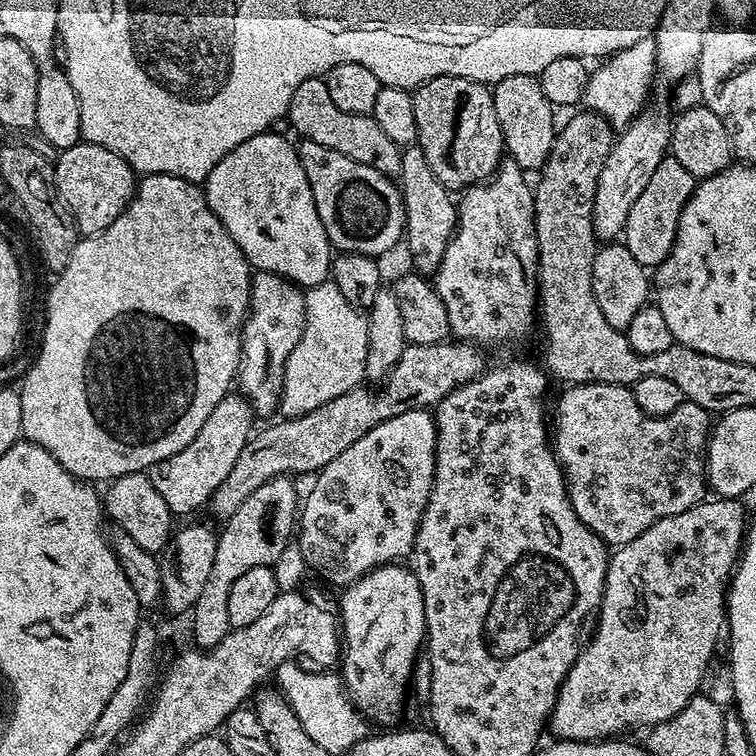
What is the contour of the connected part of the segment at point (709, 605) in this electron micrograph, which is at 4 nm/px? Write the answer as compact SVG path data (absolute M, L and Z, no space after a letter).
M705 498L690 510L682 510L682 514L674 514L670 518L662 518L654 522L654 526L638 534L634 542L619 545L611 553L608 573L605 576L604 597L594 621L594 631L587 643L581 647L580 657L574 662L574 666L570 666L552 711L550 732L553 732L553 737L562 740L606 740L619 737L627 728L647 730L654 724L661 724L674 718L674 714L678 714L678 710L682 710L682 706L686 706L686 702L690 702L692 697L701 691L700 683L703 682L704 675L708 672L708 663L711 662L712 655L716 652L716 643L719 640L721 643L722 640L722 629L726 624L728 585L744 547L746 515L744 516L744 508L740 503L739 499Z

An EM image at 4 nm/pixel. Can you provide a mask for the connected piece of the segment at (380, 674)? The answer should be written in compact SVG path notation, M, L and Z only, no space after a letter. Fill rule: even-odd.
M400 562L383 564L341 592L338 624L342 629L342 659L338 668L344 671L342 683L347 697L373 725L399 725L404 695L408 688L410 692L418 667L416 655L421 655L426 644L424 599L416 573Z

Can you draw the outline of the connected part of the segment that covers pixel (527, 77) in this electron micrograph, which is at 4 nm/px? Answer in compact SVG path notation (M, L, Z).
M514 74L511 78L502 78L502 82L492 88L492 97L494 114L498 114L498 126L504 135L507 155L525 170L543 168L556 141L558 119L546 94L542 94L539 79L530 74Z

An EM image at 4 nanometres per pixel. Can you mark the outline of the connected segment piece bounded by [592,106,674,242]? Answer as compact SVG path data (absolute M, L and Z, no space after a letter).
M645 107L640 115L635 116L627 128L613 139L610 154L602 166L602 174L598 174L592 225L597 239L601 241L613 241L623 233L626 218L635 211L638 194L642 194L642 189L646 182L650 182L654 170L658 170L658 162L662 162L664 157L669 155L673 117L668 117L668 112L664 108L652 107Z

